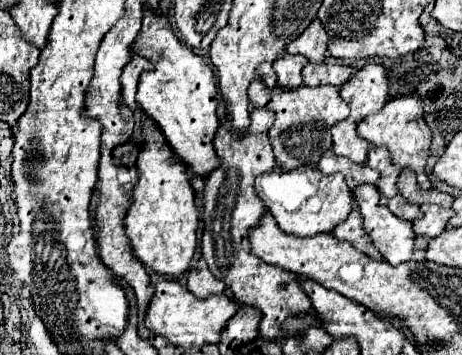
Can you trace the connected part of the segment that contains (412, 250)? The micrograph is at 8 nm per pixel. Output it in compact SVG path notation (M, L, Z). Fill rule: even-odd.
M366 183L366 185L360 185L358 189L354 189L354 203L356 203L356 207L358 207L360 215L362 215L366 233L374 241L374 247L384 255L384 259L390 265L398 265L402 261L412 261L412 259L418 259L418 261L424 259L424 251L414 247L412 223L408 223L404 219L398 219L396 215L390 213L390 209L386 205L380 205L380 191L374 185Z

